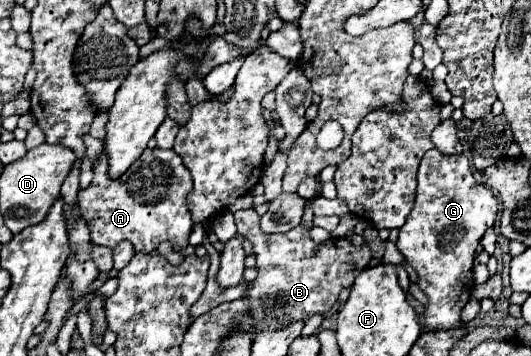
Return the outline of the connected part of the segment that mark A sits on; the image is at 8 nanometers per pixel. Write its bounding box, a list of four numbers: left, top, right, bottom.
[79,149,193,253]

